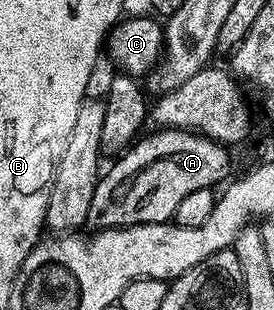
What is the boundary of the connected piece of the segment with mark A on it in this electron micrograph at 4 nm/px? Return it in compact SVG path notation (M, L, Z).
M161 128L153 133L157 134L146 133L138 137L137 141L118 157L121 159L110 170L108 167L97 179L88 221L94 231L118 230L124 226L170 221L176 215L179 203L186 196L191 196L191 192L213 190L230 177L229 154L225 151L228 149L222 143L206 138L203 134L194 134L191 130Z

